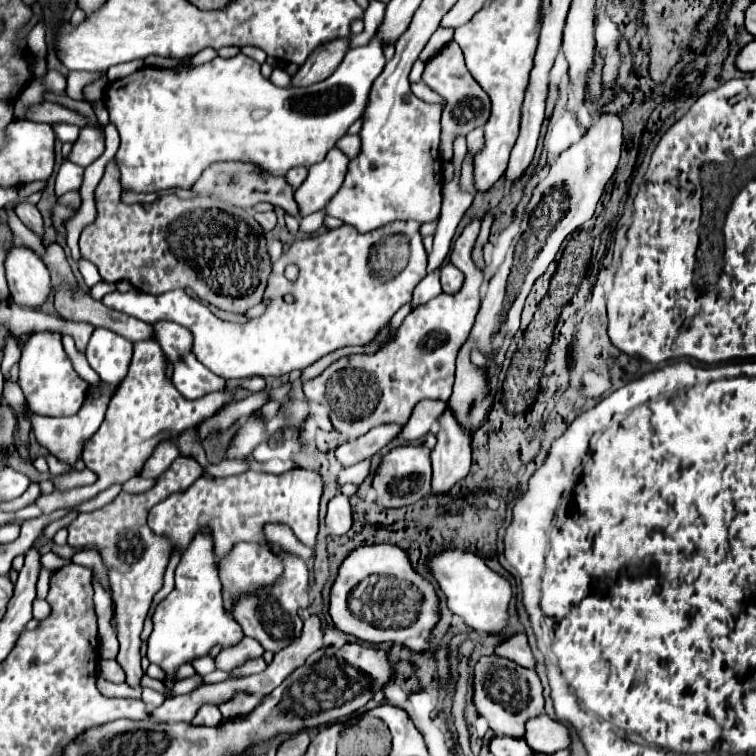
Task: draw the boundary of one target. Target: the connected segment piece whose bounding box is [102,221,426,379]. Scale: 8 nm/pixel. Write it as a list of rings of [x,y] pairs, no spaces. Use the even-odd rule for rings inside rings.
[[[398,221],[394,225],[380,227],[374,229],[370,233],[356,233],[356,229],[342,225],[338,229],[330,229],[318,237],[308,237],[308,239],[298,239],[292,243],[292,247],[288,251],[282,253],[282,257],[274,263],[272,267],[272,275],[268,277],[268,285],[262,297],[262,303],[266,305],[264,313],[256,319],[250,319],[246,323],[236,323],[236,321],[222,321],[218,319],[204,303],[188,297],[184,293],[184,289],[176,289],[176,291],[168,291],[164,295],[148,295],[148,293],[140,293],[136,289],[120,293],[114,291],[110,295],[106,295],[102,299],[102,303],[110,309],[122,311],[126,315],[130,315],[140,319],[148,324],[154,324],[160,320],[170,320],[174,323],[180,323],[182,327],[186,327],[192,335],[194,335],[194,343],[192,343],[192,351],[194,357],[206,365],[212,373],[224,377],[224,379],[246,379],[246,377],[270,377],[270,375],[286,375],[292,373],[296,369],[304,369],[310,367],[312,363],[316,363],[318,359],[322,359],[324,355],[340,349],[340,347],[348,347],[348,345],[366,345],[372,339],[376,339],[376,335],[390,323],[390,319],[394,317],[394,313],[406,305],[412,299],[412,289],[426,277],[426,251],[422,245],[422,235],[420,235],[420,223],[416,221]],[[392,233],[402,233],[408,237],[410,241],[410,259],[408,265],[402,269],[402,273],[398,273],[392,281],[382,281],[378,279],[368,263],[368,253],[370,247],[384,239],[386,235]],[[296,263],[300,267],[300,277],[296,283],[290,283],[284,277],[284,267]],[[284,293],[294,293],[296,303],[288,305],[284,303]]]

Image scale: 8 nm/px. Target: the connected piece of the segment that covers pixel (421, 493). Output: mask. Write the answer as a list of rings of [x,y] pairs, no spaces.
[[[402,445],[394,447],[382,457],[382,463],[378,465],[374,477],[372,477],[372,487],[378,493],[378,503],[382,507],[398,509],[412,505],[424,497],[430,495],[430,479],[432,479],[432,469],[430,469],[430,449],[424,445]]]

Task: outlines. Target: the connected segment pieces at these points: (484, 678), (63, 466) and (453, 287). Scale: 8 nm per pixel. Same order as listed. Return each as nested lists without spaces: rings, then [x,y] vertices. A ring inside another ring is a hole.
[[[482,655],[480,661],[474,665],[472,677],[472,691],[474,691],[474,707],[480,717],[484,717],[490,729],[500,737],[522,737],[524,735],[524,721],[528,717],[536,717],[544,711],[544,697],[542,697],[542,683],[532,669],[524,669],[514,661],[498,655]]]
[[[46,455],[46,459],[48,459],[48,465],[50,465],[50,473],[52,473],[52,475],[62,475],[62,473],[70,473],[70,471],[72,471],[72,467],[70,467],[68,463],[60,461],[60,459],[54,457],[54,455]]]
[[[452,263],[442,265],[440,283],[442,283],[444,293],[456,293],[462,287],[462,281],[464,281],[464,275],[460,273],[460,269],[456,269]]]

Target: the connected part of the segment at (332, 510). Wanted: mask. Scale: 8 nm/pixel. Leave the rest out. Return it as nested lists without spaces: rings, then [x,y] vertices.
[[[336,495],[328,503],[326,511],[326,529],[330,535],[344,535],[352,527],[352,509],[348,503],[348,497]]]

